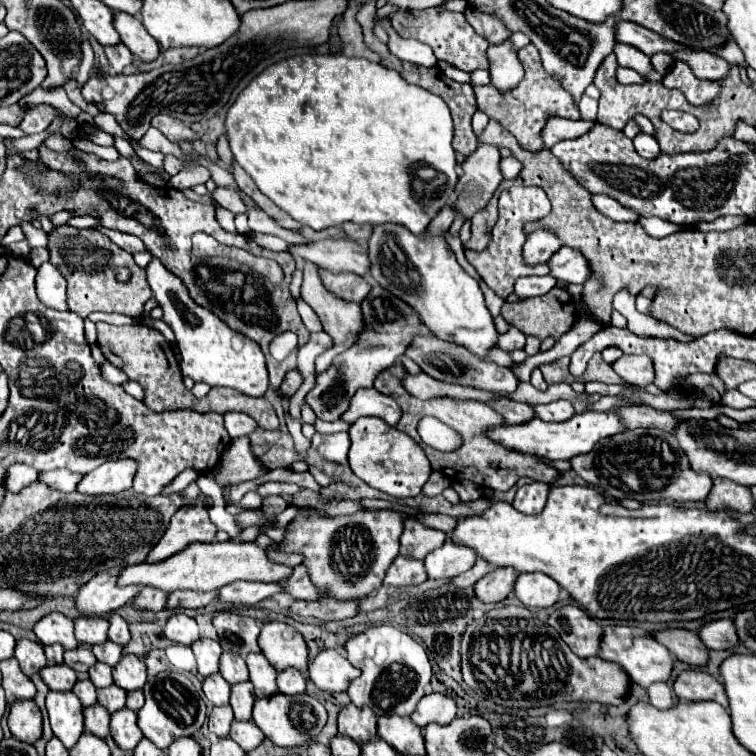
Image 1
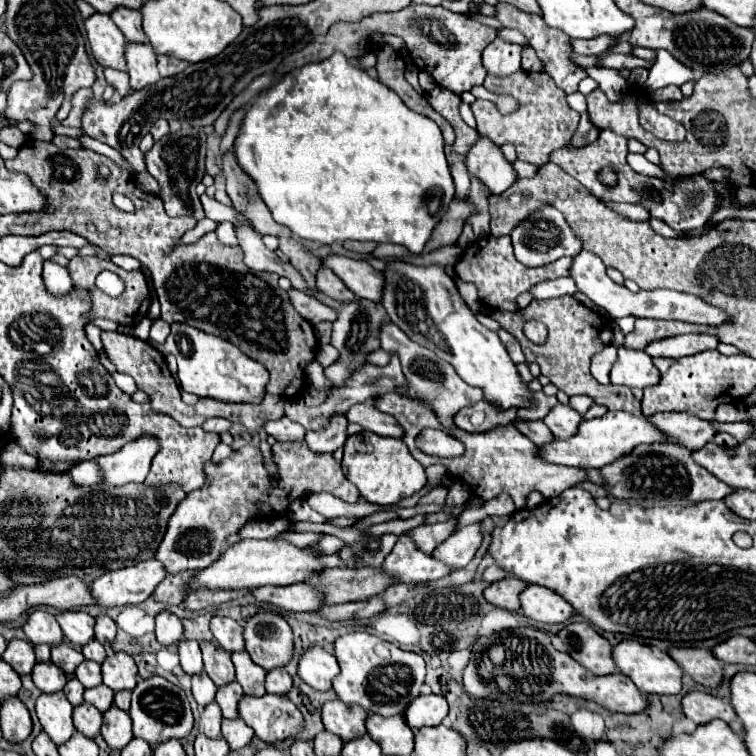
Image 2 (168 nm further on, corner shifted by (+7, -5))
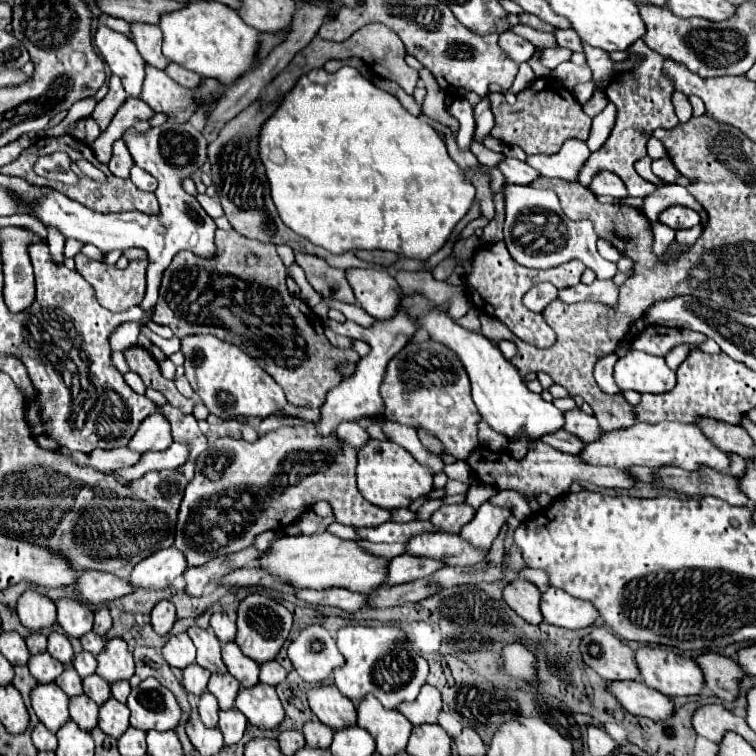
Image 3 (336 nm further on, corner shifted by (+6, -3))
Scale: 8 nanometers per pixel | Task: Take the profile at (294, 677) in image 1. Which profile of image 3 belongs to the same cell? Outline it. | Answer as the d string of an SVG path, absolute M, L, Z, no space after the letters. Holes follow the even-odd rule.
M273 660L273 662L265 662L265 664L261 666L259 682L269 684L269 686L277 686L277 684L281 684L285 678L287 678L287 670L285 670L281 664L277 664L275 660Z

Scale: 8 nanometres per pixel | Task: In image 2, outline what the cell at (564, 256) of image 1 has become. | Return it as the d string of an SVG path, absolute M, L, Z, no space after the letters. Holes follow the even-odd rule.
M582 250L572 264L572 278L582 294L586 294L596 306L604 308L614 320L624 318L624 316L634 316L634 318L658 318L658 320L680 320L680 322L690 322L690 324L704 324L704 326L722 326L732 322L724 310L704 302L698 296L684 294L684 292L674 292L674 290L652 290L652 292L630 292L624 286L612 282L606 276L606 266L602 260L588 252Z

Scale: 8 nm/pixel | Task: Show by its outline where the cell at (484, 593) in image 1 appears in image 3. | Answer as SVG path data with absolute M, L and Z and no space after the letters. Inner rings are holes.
M513 580L503 588L503 600L507 606L529 624L539 624L543 620L539 612L539 596L541 592L529 580Z

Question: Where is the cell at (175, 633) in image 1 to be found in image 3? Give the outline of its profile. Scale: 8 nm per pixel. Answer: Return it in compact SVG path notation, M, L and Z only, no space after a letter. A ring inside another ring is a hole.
M167 600L157 602L153 612L151 612L151 624L153 624L157 634L161 634L161 636L169 634L173 624L175 624L175 606Z

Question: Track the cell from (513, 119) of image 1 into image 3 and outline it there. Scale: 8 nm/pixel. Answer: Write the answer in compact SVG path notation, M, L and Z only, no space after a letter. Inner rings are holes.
M539 78L525 90L517 94L517 102L509 106L505 94L491 92L487 94L491 102L491 110L495 116L495 126L491 136L501 140L509 146L519 146L525 154L557 154L567 138L587 140L591 130L591 118L583 112L581 104L567 92L565 88L557 86L549 78ZM545 80L545 82L543 82Z

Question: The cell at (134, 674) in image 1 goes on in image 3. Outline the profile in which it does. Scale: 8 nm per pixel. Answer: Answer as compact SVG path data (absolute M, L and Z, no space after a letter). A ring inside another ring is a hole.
M111 638L105 642L105 648L101 656L97 656L97 674L107 680L109 684L115 684L119 680L129 680L135 674L135 662L133 656L121 638Z

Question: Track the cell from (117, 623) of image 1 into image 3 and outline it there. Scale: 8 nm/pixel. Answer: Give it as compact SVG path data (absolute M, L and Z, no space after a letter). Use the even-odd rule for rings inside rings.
M99 608L95 612L95 624L93 624L93 632L97 632L99 636L107 636L107 632L111 630L113 626L113 620L111 620L111 614L107 608Z

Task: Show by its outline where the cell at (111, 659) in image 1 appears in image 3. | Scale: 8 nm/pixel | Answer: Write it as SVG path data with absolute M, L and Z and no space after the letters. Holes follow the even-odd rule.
M87 632L85 636L81 636L81 646L85 652L91 652L93 656L97 656L105 646L105 638L97 636L95 632Z

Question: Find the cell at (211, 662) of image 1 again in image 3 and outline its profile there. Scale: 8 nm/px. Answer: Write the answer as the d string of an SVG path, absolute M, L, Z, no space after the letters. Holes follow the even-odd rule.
M187 634L171 636L163 648L163 654L167 664L175 668L187 668L189 664L195 664L195 648Z

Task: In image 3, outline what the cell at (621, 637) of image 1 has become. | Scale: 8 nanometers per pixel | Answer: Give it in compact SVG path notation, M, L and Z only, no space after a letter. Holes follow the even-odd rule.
M643 646L635 652L641 680L665 696L695 696L703 688L703 674L691 658L663 648Z

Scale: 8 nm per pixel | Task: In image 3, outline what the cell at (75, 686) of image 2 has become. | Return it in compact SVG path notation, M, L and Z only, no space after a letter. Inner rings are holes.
M67 668L55 682L59 684L59 688L61 688L69 698L73 698L73 696L81 696L81 694L83 694L81 678L79 678L79 674L75 672L75 668Z

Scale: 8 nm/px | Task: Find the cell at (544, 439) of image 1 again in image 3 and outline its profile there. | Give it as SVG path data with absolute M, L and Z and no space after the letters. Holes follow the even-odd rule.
M637 422L631 428L603 432L601 438L585 444L579 458L585 464L611 466L611 468L629 468L633 464L657 468L661 464L677 464L691 472L691 470L697 470L701 464L705 464L721 472L729 466L727 454L715 448L695 424L681 424L681 422L657 422L657 424Z

